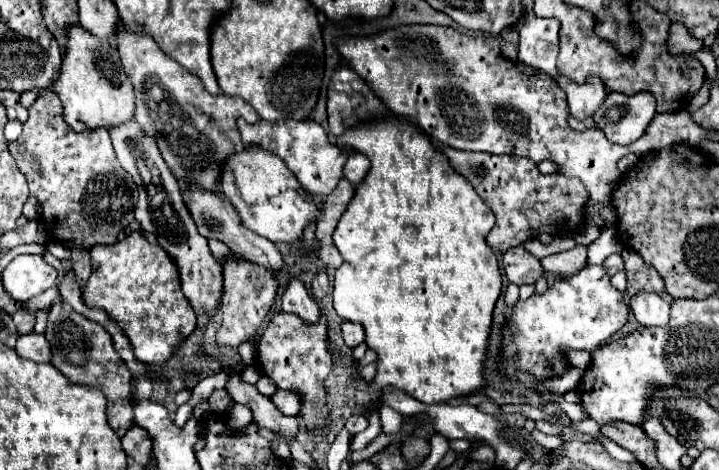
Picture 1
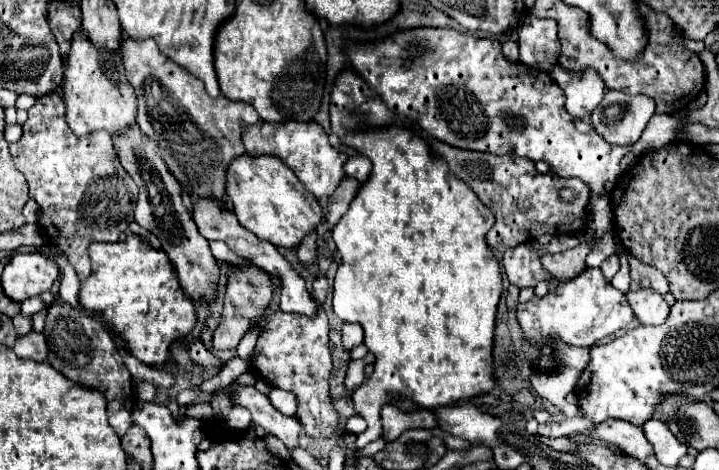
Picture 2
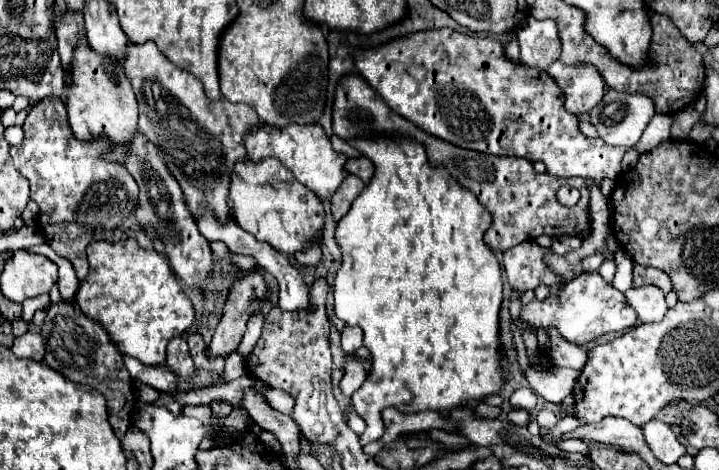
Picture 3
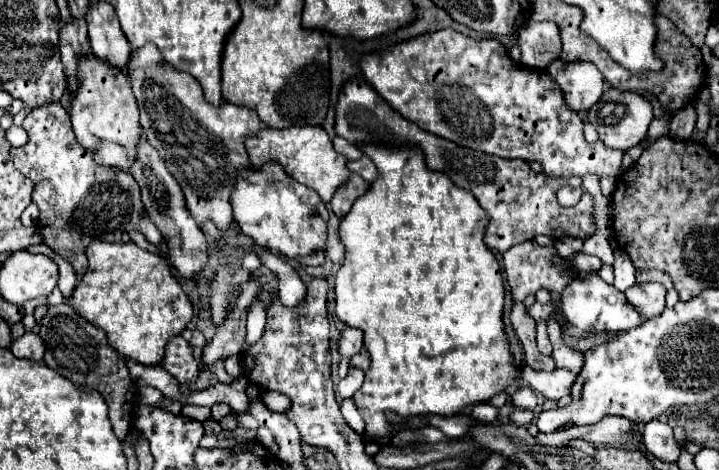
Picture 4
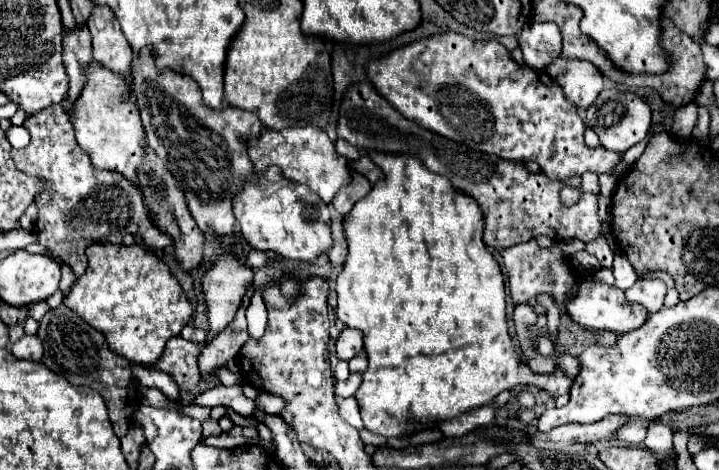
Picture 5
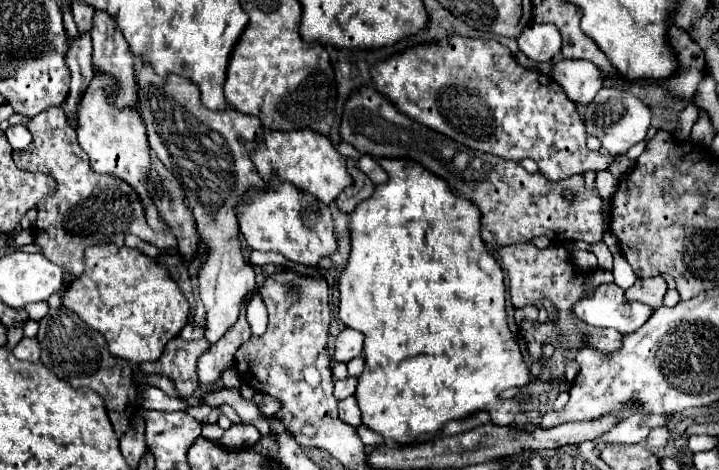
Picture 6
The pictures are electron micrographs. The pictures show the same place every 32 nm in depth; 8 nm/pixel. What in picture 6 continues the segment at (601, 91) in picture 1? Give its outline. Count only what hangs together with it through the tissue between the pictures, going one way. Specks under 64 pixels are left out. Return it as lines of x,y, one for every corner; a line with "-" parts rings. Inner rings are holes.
558,60
552,66
552,78
564,88
566,96
578,104
588,106
602,88
602,72
588,60

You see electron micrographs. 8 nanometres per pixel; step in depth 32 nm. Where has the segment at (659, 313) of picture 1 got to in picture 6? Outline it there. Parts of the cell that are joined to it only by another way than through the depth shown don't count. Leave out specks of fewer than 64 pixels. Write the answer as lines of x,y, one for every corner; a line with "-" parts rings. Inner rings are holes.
660,276
654,278
638,278
632,288
626,290
626,298
634,302
642,302
650,308
660,308
662,298
666,294
666,282

